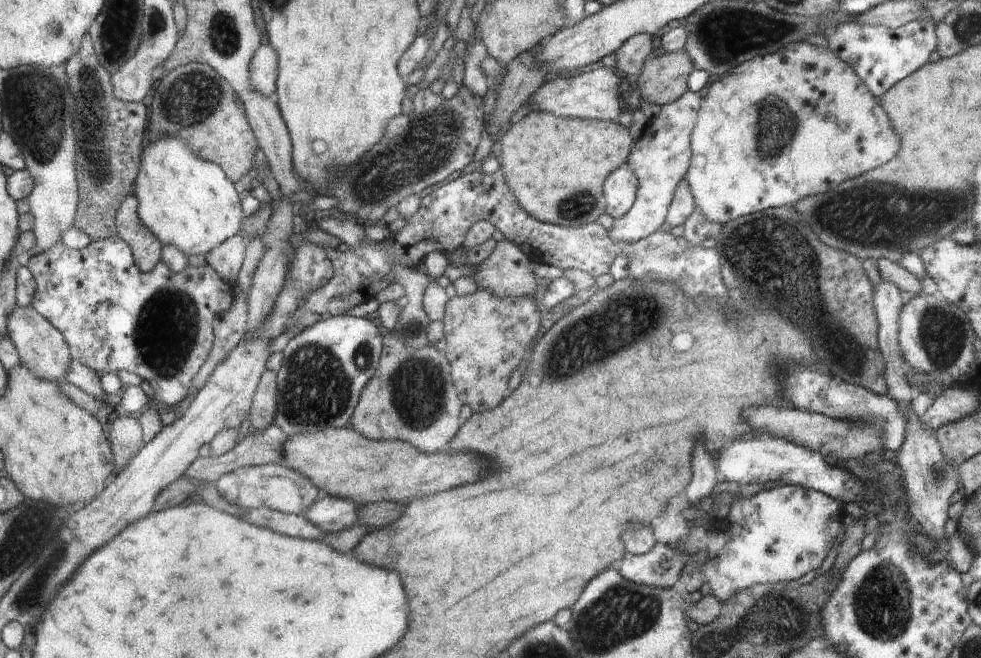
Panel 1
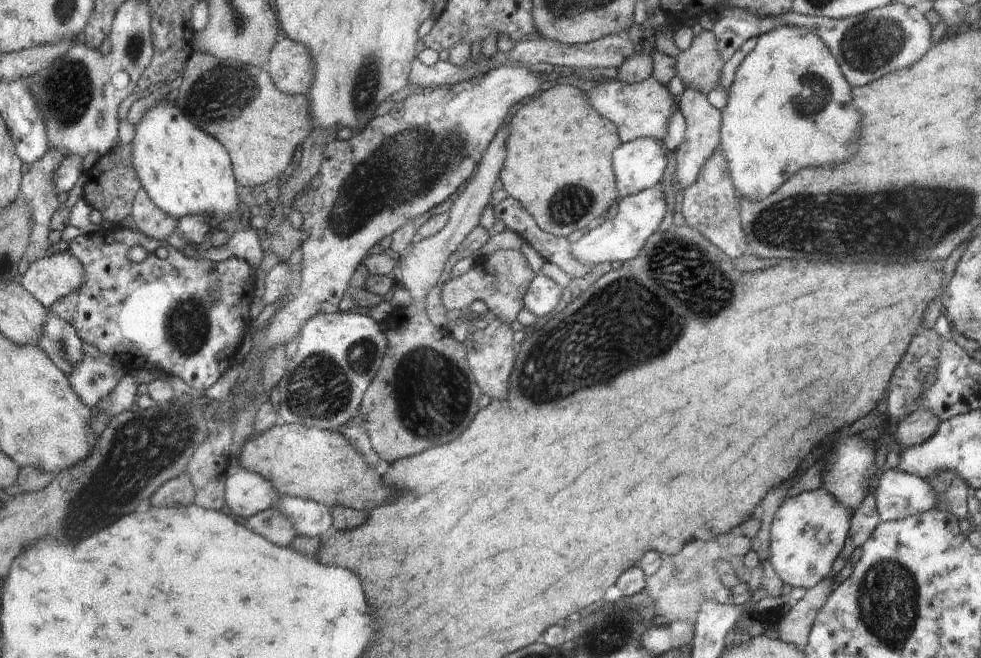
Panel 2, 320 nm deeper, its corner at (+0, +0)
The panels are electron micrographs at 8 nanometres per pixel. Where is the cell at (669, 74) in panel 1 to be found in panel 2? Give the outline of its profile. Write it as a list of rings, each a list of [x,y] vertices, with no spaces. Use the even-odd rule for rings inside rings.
[[[701,31],[694,36],[690,48],[675,58],[677,76],[686,89],[694,89],[707,95],[711,90],[721,90],[723,55],[719,41],[712,31]]]

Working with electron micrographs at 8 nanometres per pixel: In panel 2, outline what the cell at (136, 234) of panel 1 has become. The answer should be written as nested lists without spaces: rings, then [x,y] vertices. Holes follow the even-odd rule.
[[[145,188],[139,190],[132,214],[137,228],[153,239],[165,241],[179,227],[179,218],[160,208]]]

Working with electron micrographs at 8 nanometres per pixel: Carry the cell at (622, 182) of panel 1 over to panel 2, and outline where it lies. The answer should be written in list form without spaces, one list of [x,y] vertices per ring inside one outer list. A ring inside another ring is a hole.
[[[654,137],[624,142],[615,150],[613,161],[620,198],[656,188],[668,164],[665,146]]]

